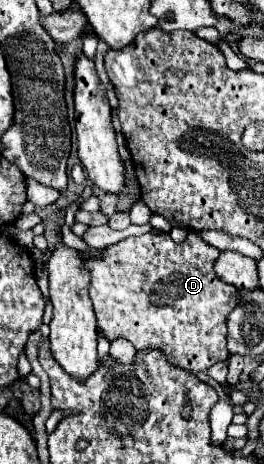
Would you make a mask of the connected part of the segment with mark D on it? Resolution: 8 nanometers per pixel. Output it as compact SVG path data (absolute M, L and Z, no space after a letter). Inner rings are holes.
M149 232L143 236L123 238L123 242L107 246L97 256L87 258L85 268L91 272L87 292L97 316L97 330L109 342L125 338L139 350L161 350L169 364L187 372L197 374L209 370L215 362L227 358L225 322L237 304L237 288L221 282L213 270L217 256L219 250L199 240L193 232L189 232L183 244L173 242L165 232Z

